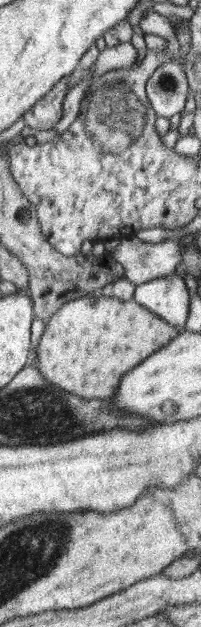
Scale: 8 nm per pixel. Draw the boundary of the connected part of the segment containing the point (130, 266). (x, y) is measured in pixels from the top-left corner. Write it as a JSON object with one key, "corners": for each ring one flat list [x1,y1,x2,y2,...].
{"corners":[[134,236,129,239,121,239,118,248,115,248,111,254,123,266,125,278,137,285,175,274,178,264,182,262,180,239,164,240,162,243,149,244,141,242]]}

